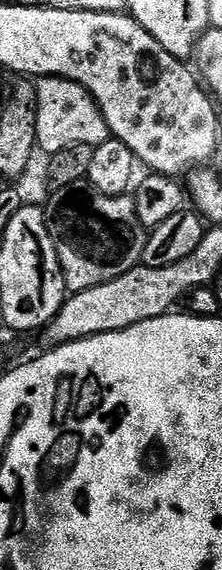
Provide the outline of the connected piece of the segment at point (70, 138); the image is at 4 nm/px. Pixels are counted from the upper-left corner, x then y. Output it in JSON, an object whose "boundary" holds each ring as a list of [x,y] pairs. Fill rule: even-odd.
{"boundary":[[[60,77],[24,78],[17,82],[20,82],[16,86],[17,99],[21,103],[32,104],[34,110],[32,135],[39,151],[55,156],[70,148],[66,146],[82,144],[91,148],[111,137],[109,126],[96,102],[76,82]]]}

